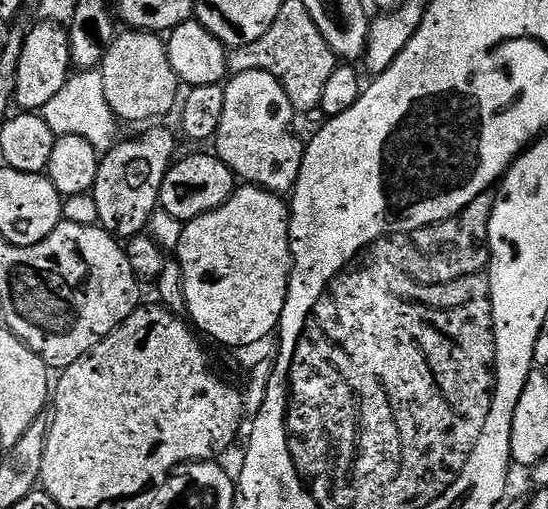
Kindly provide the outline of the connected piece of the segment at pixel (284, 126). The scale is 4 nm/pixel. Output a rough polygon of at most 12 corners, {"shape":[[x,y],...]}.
{"shape":[[281,82],[225,83],[215,155],[235,177],[289,193],[305,145]]}

